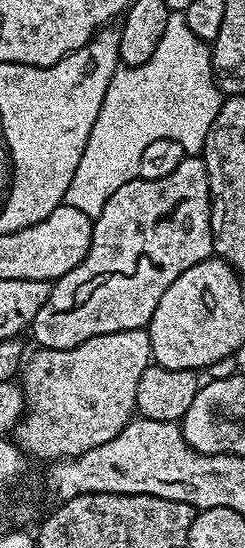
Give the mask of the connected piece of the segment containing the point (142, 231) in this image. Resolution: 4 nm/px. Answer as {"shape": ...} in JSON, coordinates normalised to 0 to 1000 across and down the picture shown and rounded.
{"shape":[[[759,283],[735,301],[661,327],[551,327],[506,334],[506,341],[424,370],[424,385],[380,398],[380,407],[351,471],[208,518],[196,553],[147,568],[131,595],[143,631],[290,637],[392,611],[596,600],[637,568],[637,553],[653,553],[653,538],[669,538],[669,531],[686,531],[686,524],[702,524],[767,487],[861,474],[873,423],[857,418],[857,336],[820,285]]]}

